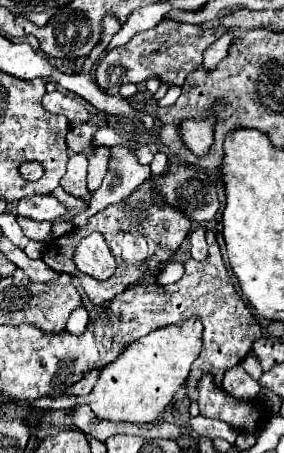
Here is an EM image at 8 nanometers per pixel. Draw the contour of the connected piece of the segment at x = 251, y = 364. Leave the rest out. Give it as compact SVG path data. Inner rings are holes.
M248 353L248 355L246 355L246 359L242 361L242 367L246 369L246 373L248 373L250 377L254 377L254 379L260 379L260 375L262 375L262 369L260 369L260 363L258 363L258 359L256 359L252 353Z

